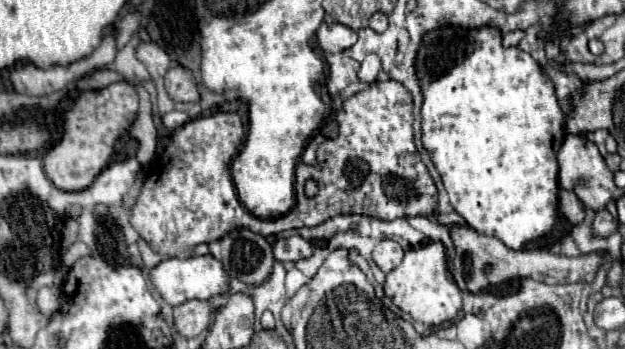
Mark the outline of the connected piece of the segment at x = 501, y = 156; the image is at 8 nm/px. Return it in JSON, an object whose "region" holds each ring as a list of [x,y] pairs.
{"region":[[[482,26],[482,28],[434,28],[426,32],[422,38],[422,48],[418,50],[416,56],[416,76],[422,84],[422,146],[430,154],[442,184],[448,192],[452,208],[466,220],[468,226],[472,226],[476,232],[486,234],[486,236],[496,236],[500,238],[508,248],[520,250],[524,244],[548,234],[556,222],[556,212],[558,212],[558,160],[556,154],[564,142],[566,128],[564,128],[564,112],[558,104],[556,92],[554,92],[554,82],[550,76],[540,68],[540,64],[524,50],[510,46],[502,46],[502,32],[494,26]]]}

